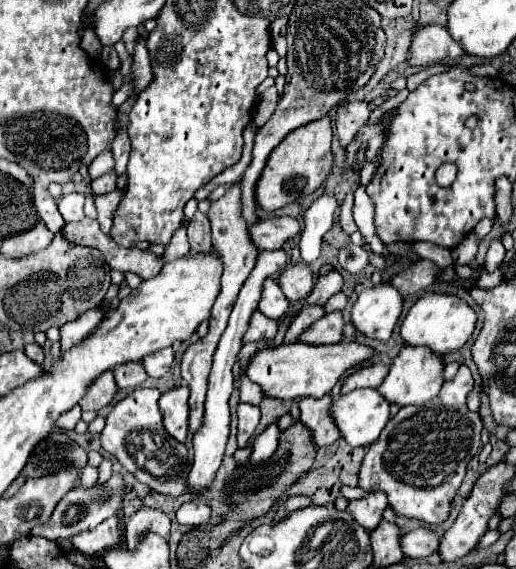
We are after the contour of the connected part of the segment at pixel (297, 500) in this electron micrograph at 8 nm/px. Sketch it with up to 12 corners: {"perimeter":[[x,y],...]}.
{"perimeter":[[293,495],[283,501],[277,509],[275,519],[283,519],[293,509],[309,507],[311,499],[303,495]]}

